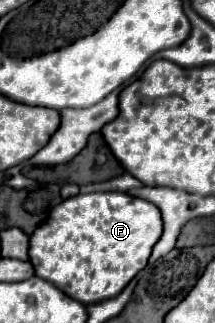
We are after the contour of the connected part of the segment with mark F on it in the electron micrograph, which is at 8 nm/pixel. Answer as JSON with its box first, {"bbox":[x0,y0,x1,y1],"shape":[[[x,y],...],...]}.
{"bbox":[29,193,161,305],"shape":[[[127,193],[75,195],[53,207],[49,219],[35,229],[29,243],[29,261],[33,263],[37,277],[53,283],[65,295],[81,301],[83,305],[91,305],[117,297],[125,289],[125,285],[147,265],[151,249],[159,241],[161,231],[161,213],[149,201],[131,197]]]}

